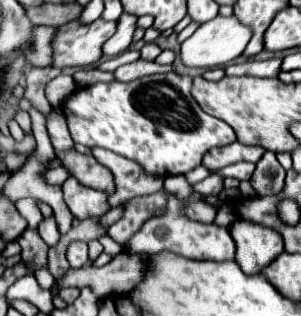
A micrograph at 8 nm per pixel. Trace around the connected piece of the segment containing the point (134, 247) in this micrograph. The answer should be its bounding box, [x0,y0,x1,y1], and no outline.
[127,195,235,261]

